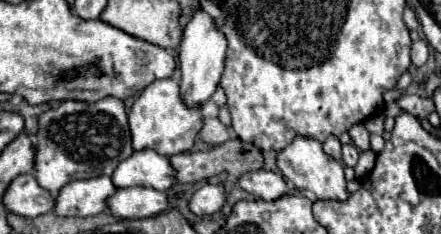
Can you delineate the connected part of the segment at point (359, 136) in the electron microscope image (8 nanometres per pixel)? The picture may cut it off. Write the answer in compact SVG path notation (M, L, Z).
M362 124L352 126L352 128L348 130L348 134L350 134L350 138L352 138L352 142L354 142L356 148L360 148L360 150L370 150L370 132L368 132Z

